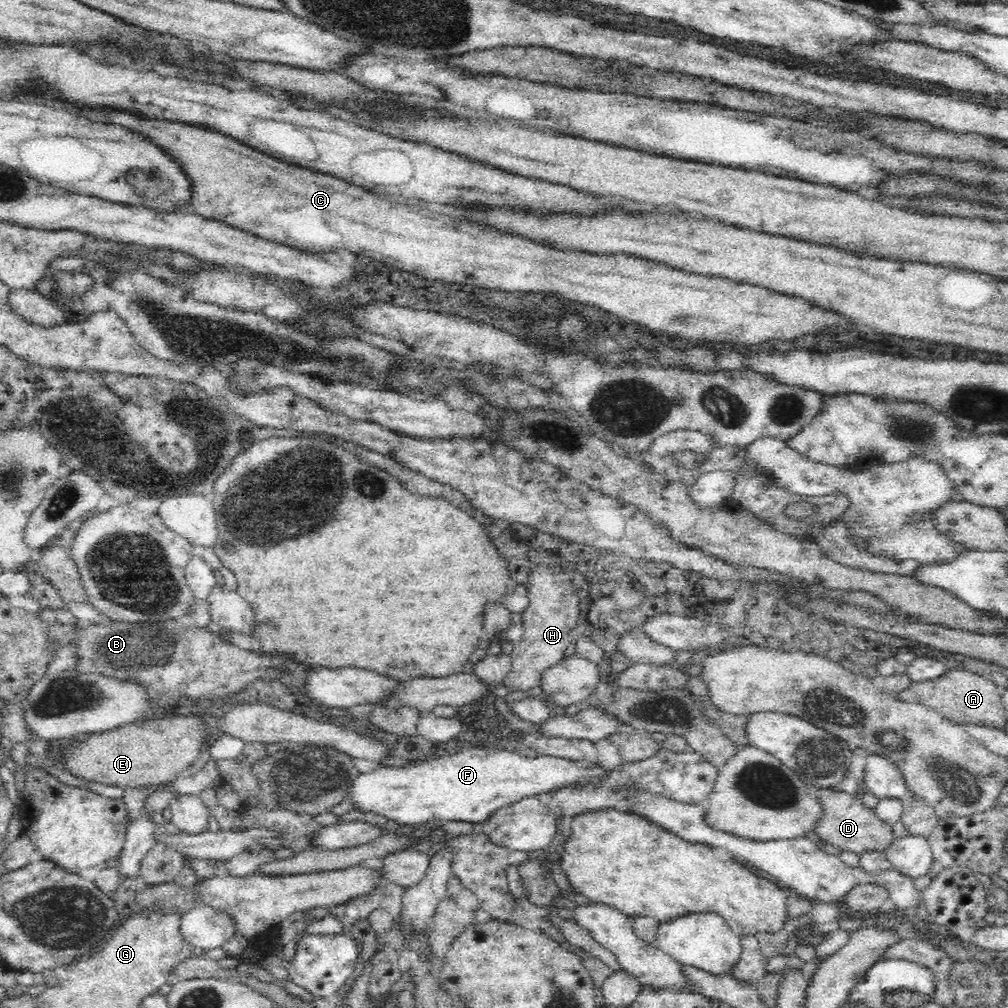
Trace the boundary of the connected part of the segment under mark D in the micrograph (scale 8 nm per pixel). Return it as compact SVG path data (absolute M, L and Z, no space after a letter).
M835 788L811 789L825 804L825 815L821 816L820 822L813 828L813 832L820 840L829 845L837 847L841 851L849 851L862 855L862 852L871 852L874 850L884 851L896 840L893 825L888 824L877 815L875 809L866 808L862 799L856 795L842 792Z

